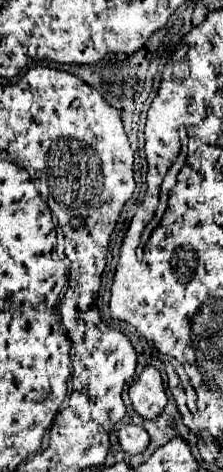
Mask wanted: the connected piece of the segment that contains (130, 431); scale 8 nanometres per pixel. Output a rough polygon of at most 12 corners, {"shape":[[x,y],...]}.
{"shape":[[142,425],[118,429],[124,453],[138,455],[148,447],[148,433]]}

